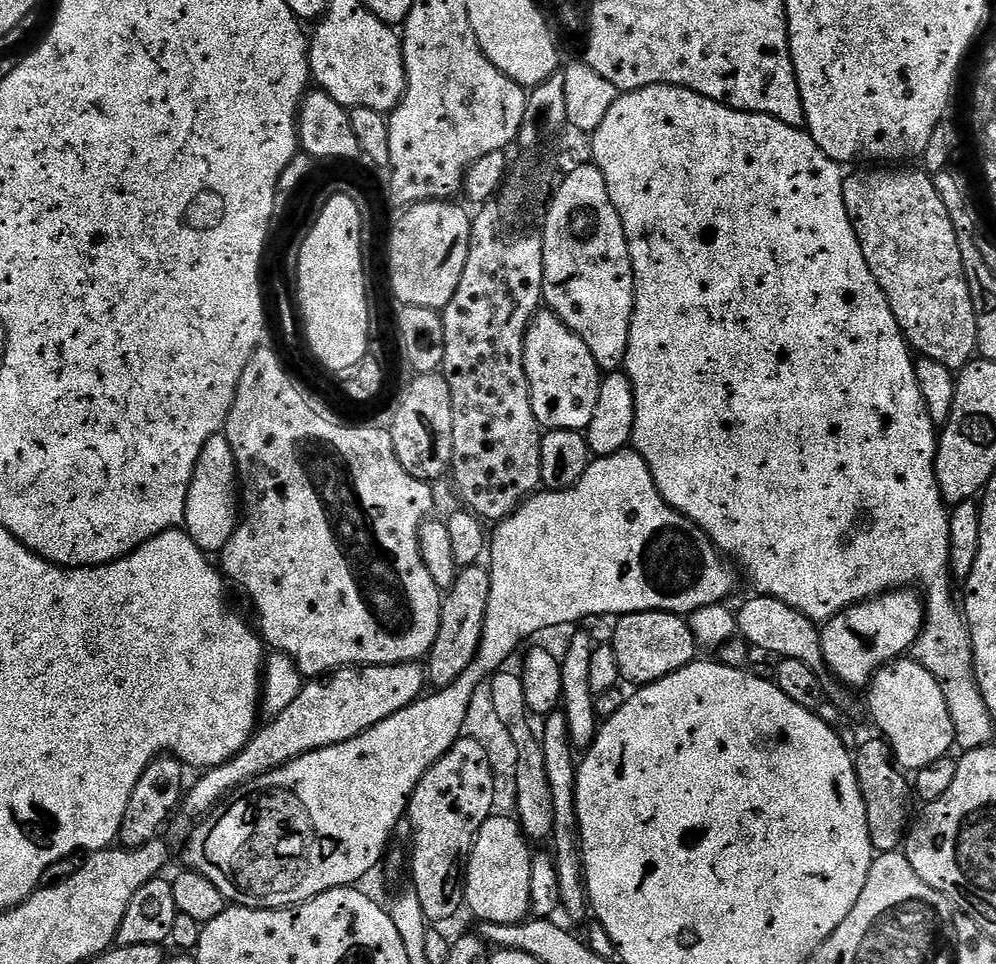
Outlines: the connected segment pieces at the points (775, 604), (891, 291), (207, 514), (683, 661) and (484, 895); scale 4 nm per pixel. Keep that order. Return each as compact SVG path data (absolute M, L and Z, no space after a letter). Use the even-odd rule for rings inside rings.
M753 595L753 600L748 600L741 606L740 612L735 613L736 626L739 635L753 649L761 648L764 652L773 652L776 658L785 660L797 660L806 662L806 666L820 670L825 667L824 655L822 654L822 642L820 641L821 629L810 619L809 616L803 616L797 608L786 606L786 602L775 600L773 596Z
M923 170L856 172L844 177L844 201L856 228L862 254L866 254L870 270L886 294L905 340L917 353L920 351L919 355L925 360L933 360L953 370L967 368L978 352L978 322L962 266L958 234L954 222L950 222L950 214L946 214L946 206L942 206L935 179Z
M227 435L215 436L206 444L196 473L190 486L190 494L186 502L186 514L183 527L189 536L205 554L219 554L223 552L226 542L232 537L238 523L238 508L232 500L224 500L232 492L232 483L238 480L236 459Z
M635 612L619 617L615 624L614 638L611 637L610 643L618 658L621 679L625 683L644 687L685 668L697 659L698 645L693 638L691 625L672 612Z
M494 814L482 826L468 855L464 873L464 903L467 911L484 920L485 925L523 924L532 911L530 866L534 852L528 849L529 837L525 829L511 815L502 815L506 816Z

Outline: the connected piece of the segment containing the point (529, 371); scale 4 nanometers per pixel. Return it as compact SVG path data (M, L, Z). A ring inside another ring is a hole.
M541 310L528 327L524 361L534 414L541 429L584 432L596 413L602 379L602 370L596 365L586 342L571 332L552 311Z

